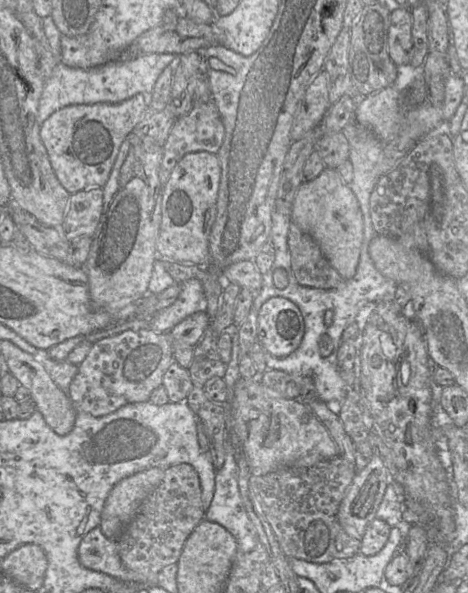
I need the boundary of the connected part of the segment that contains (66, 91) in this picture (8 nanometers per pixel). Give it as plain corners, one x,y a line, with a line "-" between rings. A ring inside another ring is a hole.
52,17
42,19
44,34
55,57
57,64
49,79
45,81
37,109
37,122
41,125
55,111
69,105
120,103
138,93
149,95
162,73
169,65
174,65
178,56
170,53
138,54
132,58
119,59
102,66
82,69
72,68
60,62
61,33
53,22

